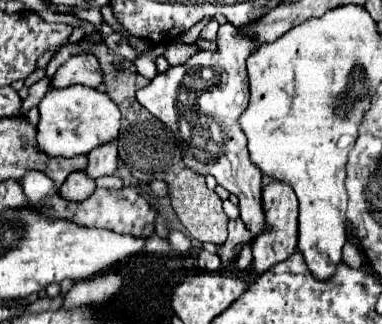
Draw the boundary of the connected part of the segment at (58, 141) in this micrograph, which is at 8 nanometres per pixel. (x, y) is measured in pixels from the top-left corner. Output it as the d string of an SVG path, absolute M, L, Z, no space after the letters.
M80 84L66 88L52 88L38 104L38 110L40 110L40 122L38 122L36 146L50 156L72 158L88 154L96 146L116 138L120 130L120 108L110 100L110 96L96 88Z

